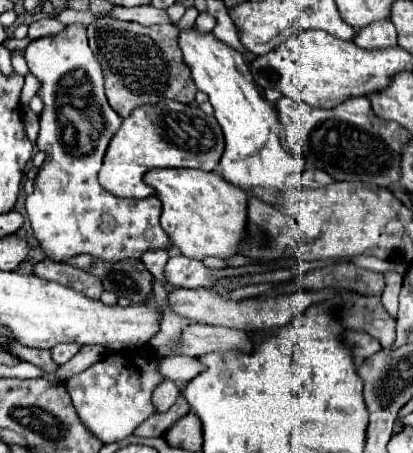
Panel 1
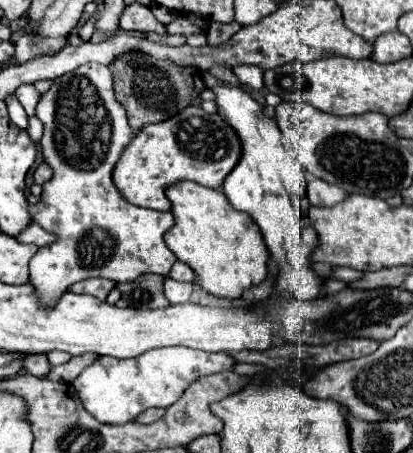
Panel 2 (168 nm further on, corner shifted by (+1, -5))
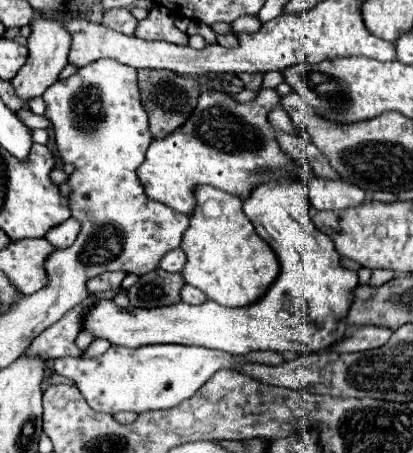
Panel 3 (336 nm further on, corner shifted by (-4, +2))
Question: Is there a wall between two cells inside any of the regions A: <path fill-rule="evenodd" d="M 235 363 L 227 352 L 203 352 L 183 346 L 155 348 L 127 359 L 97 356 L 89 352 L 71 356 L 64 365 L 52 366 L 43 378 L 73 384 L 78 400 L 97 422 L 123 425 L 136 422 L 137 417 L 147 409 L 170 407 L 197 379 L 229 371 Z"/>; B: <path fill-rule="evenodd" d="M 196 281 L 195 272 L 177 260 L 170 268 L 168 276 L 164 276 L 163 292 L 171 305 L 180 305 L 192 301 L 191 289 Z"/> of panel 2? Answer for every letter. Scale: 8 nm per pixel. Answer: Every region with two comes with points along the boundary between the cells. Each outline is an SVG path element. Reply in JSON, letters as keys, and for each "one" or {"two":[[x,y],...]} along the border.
{"A":{"two":[[98,356],[84,369],[72,383]]},"B":{"two":[[167,276],[177,281],[188,282],[193,286]]}}

